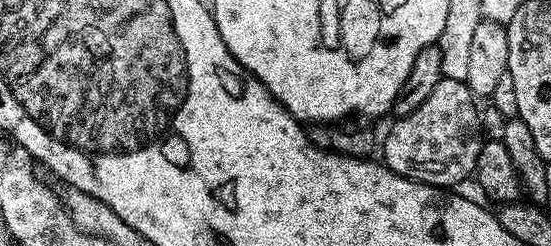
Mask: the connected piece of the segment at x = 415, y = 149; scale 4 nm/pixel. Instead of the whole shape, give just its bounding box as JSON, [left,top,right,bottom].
[381,79,485,189]

